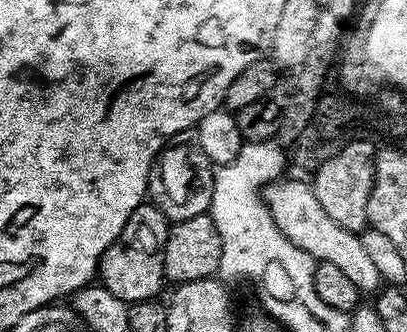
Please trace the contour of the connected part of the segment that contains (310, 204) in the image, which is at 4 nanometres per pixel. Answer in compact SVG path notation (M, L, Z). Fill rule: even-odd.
M283 176L266 186L264 197L274 226L280 228L280 232L284 232L284 236L288 236L296 248L304 248L304 252L311 254L315 263L336 264L336 268L341 268L360 292L374 292L383 285L380 272L376 272L361 237L353 230L340 228L336 220L330 219L320 200L316 200L316 192L309 181L297 182L294 178Z

